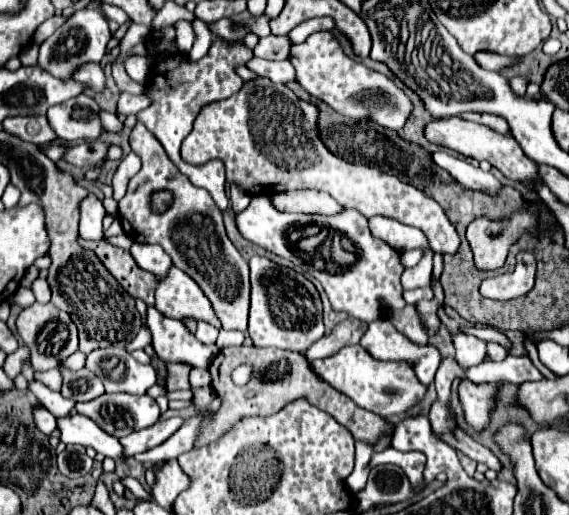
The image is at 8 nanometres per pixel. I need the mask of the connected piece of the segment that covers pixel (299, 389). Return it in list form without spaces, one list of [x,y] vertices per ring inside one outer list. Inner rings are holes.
[[[257,346],[223,348],[223,350],[215,356],[215,360],[211,362],[211,368],[209,368],[209,370],[211,370],[211,376],[213,376],[211,386],[213,386],[215,394],[221,398],[221,408],[201,424],[201,428],[199,428],[199,438],[197,438],[197,442],[195,442],[193,448],[201,448],[201,446],[205,446],[205,444],[209,444],[209,442],[213,442],[213,440],[217,440],[217,438],[221,438],[221,436],[223,436],[235,422],[239,422],[241,418],[277,414],[283,406],[287,406],[287,398],[301,398],[301,396],[305,396],[305,400],[307,400],[309,404],[317,406],[317,408],[323,410],[323,412],[329,412],[337,422],[341,422],[345,428],[349,428],[349,432],[353,434],[355,440],[365,440],[365,442],[369,442],[369,444],[375,444],[377,438],[379,438],[383,432],[389,432],[389,430],[393,428],[393,426],[391,426],[389,422],[385,422],[381,416],[357,408],[357,404],[355,404],[351,398],[345,398],[343,394],[339,394],[337,390],[333,390],[327,382],[319,380],[319,378],[309,370],[309,364],[307,364],[307,360],[305,360],[303,354],[293,354],[293,352],[289,352],[289,350],[257,348]],[[241,362],[251,362],[251,366],[253,366],[251,380],[249,380],[245,386],[235,386],[235,382],[231,380],[231,372],[233,372]]]

